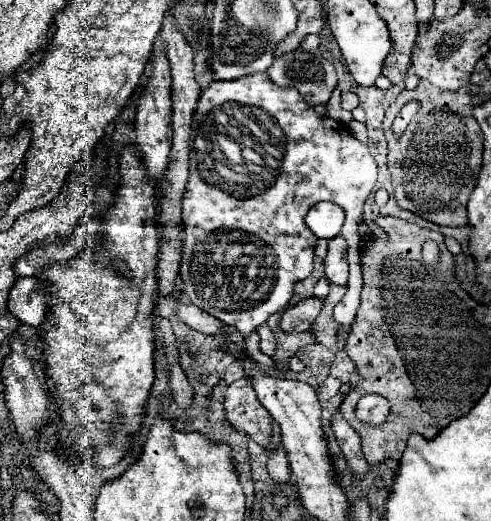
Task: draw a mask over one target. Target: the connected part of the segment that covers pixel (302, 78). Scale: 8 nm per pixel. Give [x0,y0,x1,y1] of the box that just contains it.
[267,50,337,106]

